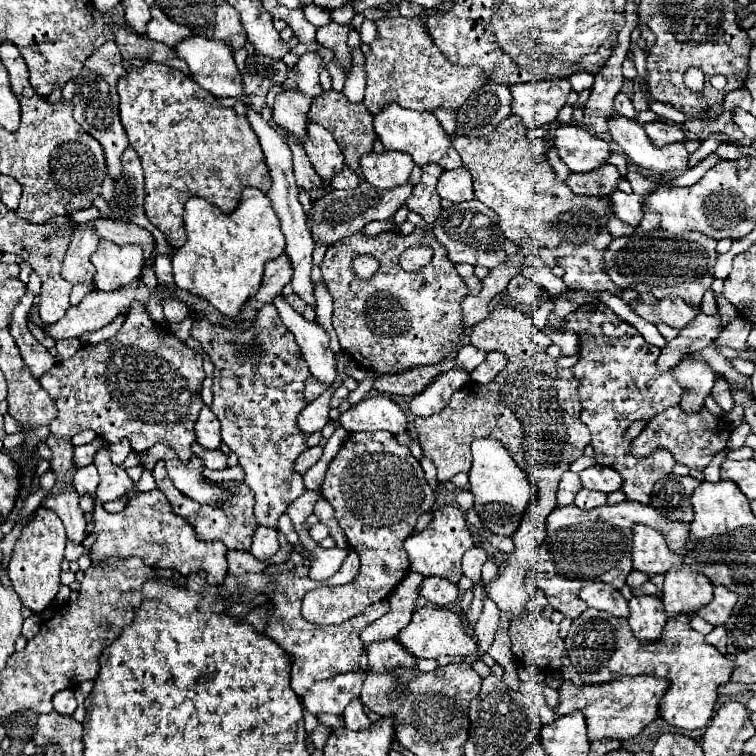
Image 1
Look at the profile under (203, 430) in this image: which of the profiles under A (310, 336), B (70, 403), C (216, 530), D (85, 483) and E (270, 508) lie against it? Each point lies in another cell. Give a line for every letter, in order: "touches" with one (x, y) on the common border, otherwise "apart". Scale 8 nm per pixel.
A: apart
B: touches (195, 423)
C: apart
D: apart
E: touches (219, 423)

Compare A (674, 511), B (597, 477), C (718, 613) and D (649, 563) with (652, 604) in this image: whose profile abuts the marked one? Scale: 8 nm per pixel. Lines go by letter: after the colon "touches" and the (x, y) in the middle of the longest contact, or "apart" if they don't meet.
A: apart
B: apart
C: apart
D: apart

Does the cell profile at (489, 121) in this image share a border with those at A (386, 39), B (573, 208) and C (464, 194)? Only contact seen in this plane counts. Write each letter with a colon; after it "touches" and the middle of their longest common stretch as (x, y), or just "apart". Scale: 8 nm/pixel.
A: touches (470, 95)
B: touches (482, 136)
C: apart

